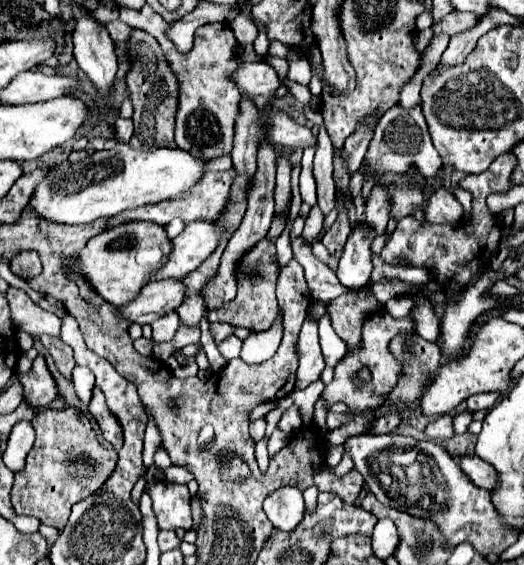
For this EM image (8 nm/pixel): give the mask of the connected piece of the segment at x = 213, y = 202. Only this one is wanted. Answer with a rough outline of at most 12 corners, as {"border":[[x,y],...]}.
{"border":[[233,170],[207,172],[187,194],[125,210],[129,220],[185,224],[217,218],[231,200]]}

